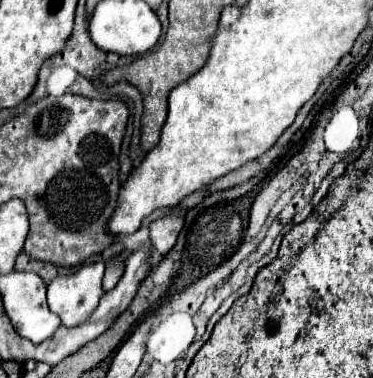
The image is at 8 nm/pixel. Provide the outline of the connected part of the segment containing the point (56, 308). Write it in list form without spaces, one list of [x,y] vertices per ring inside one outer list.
[[[88,263],[70,275],[58,275],[48,285],[48,307],[62,319],[62,325],[82,323],[98,305],[102,291],[104,263]]]

